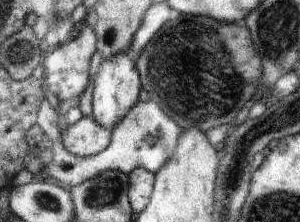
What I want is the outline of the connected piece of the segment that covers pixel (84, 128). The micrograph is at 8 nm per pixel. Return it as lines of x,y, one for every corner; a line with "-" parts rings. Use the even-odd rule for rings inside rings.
92,115
83,116
74,124
68,124
62,133
64,148
74,156
86,158
96,156
108,148
111,133
98,123

